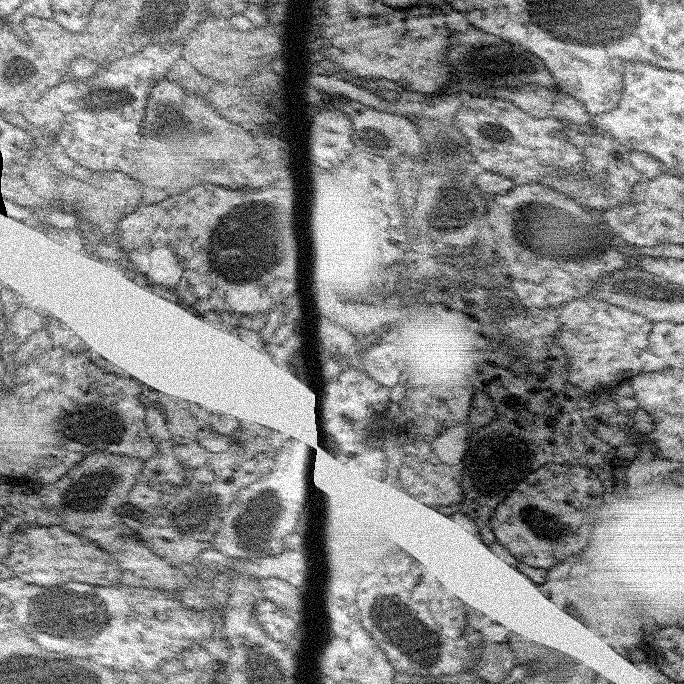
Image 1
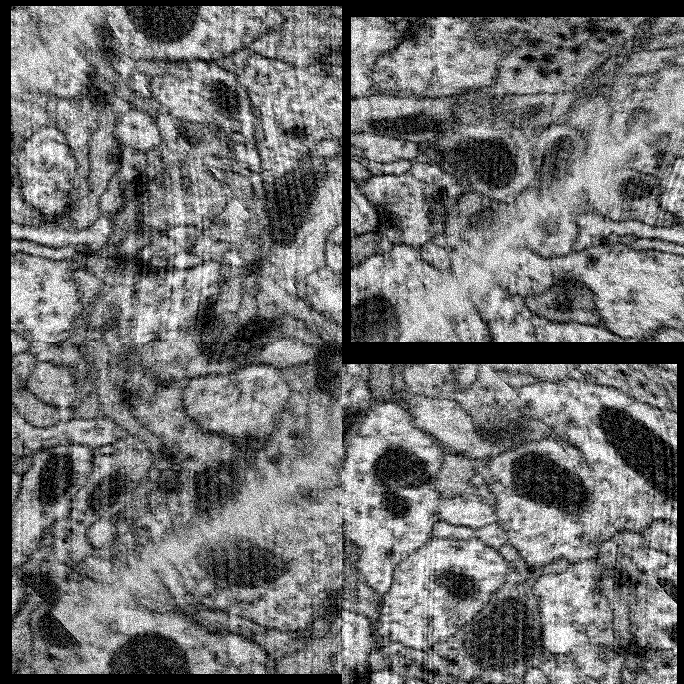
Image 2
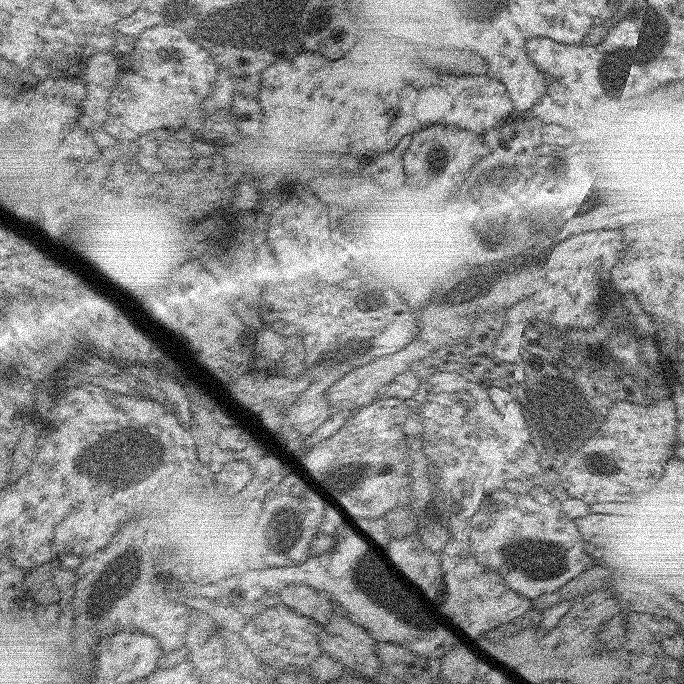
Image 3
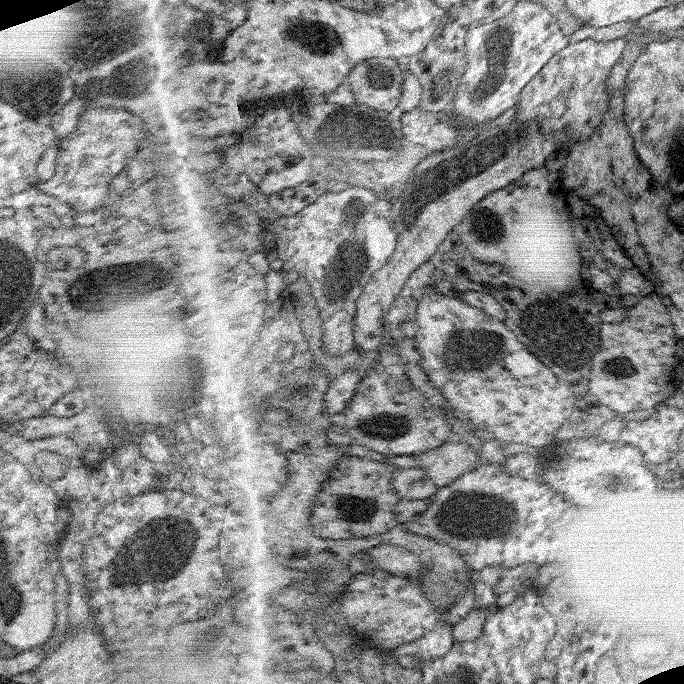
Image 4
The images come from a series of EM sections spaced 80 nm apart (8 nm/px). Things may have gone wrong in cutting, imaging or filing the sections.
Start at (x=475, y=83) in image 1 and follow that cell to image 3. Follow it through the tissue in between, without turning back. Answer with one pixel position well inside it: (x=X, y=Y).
(x=453, y=61)

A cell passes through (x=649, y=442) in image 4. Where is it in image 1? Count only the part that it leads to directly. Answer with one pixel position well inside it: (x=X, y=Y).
(x=496, y=629)

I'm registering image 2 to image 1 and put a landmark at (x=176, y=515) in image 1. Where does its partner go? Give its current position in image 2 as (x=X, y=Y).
(x=129, y=481)

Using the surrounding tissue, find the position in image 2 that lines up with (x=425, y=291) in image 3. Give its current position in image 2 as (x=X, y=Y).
(x=577, y=120)

